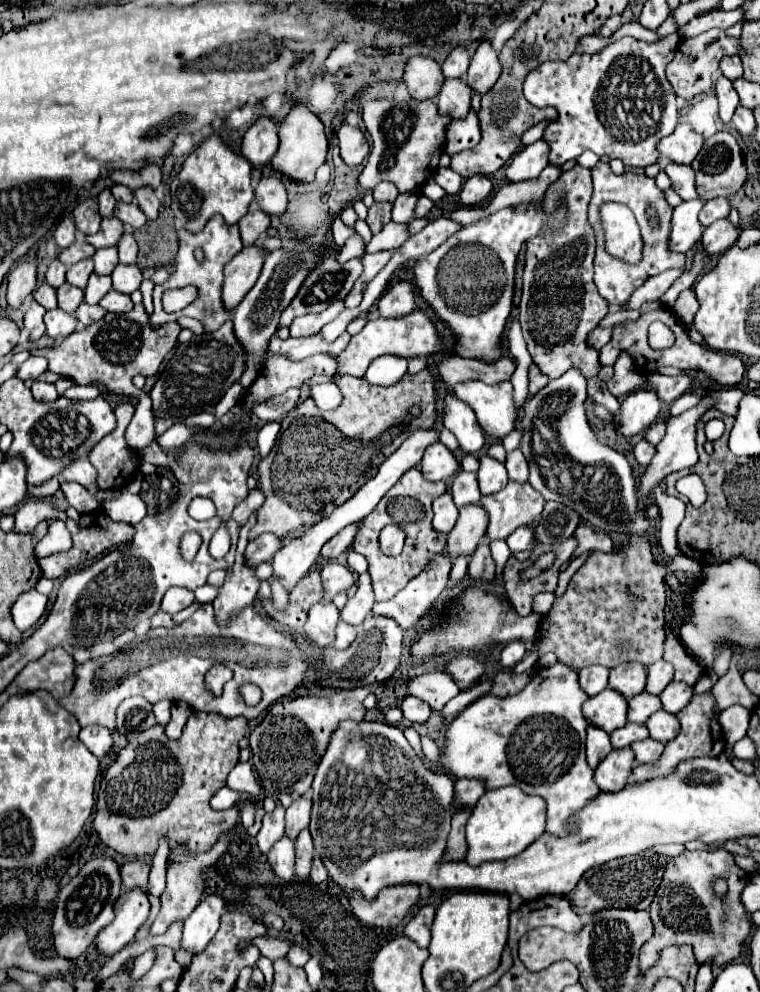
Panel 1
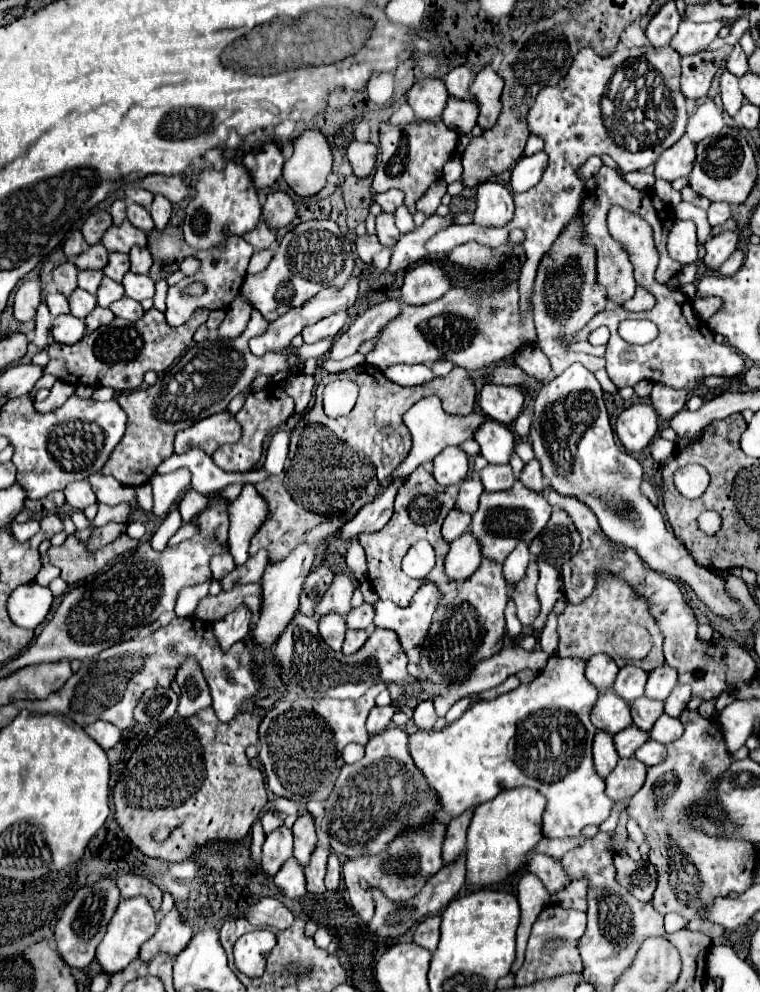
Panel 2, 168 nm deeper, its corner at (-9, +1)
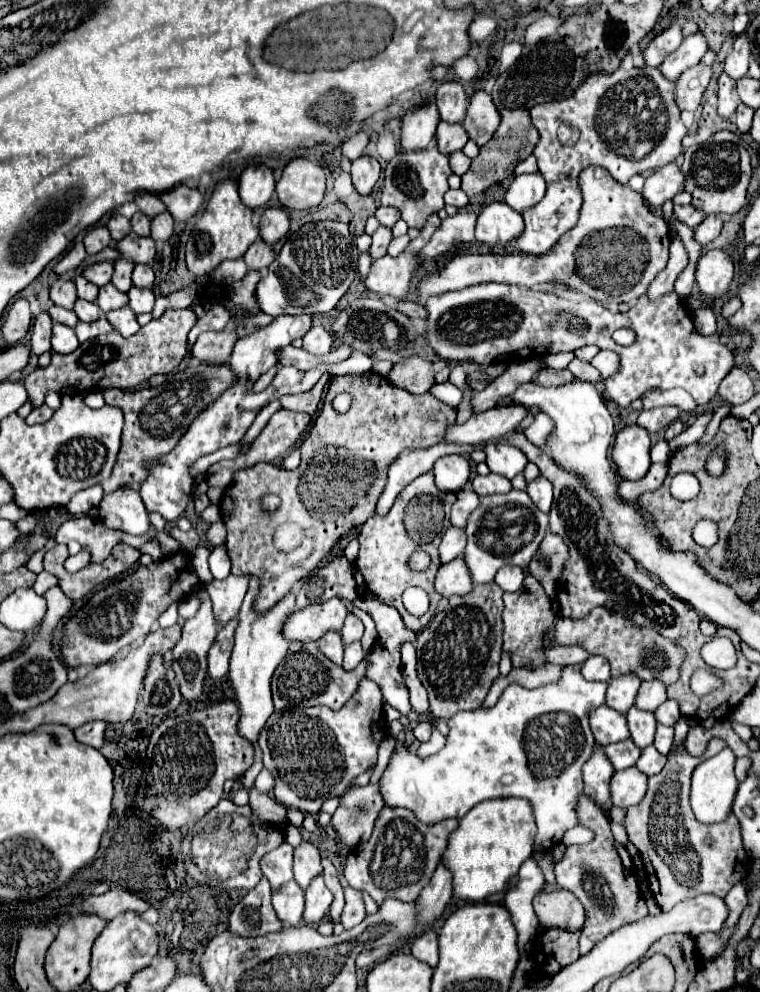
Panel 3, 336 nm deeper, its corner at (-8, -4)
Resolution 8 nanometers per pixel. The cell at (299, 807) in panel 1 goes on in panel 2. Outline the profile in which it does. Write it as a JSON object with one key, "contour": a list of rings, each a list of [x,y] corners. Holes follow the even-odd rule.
{"contour":[[[301,814],[293,824],[293,834],[295,834],[295,858],[299,860],[299,864],[305,866],[317,844],[317,828],[313,816]]]}

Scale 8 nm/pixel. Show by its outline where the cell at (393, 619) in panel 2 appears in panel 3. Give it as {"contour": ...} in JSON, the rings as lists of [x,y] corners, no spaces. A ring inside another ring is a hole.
{"contour":[[[358,599],[354,601],[360,609],[364,609],[374,621],[376,621],[376,627],[378,627],[378,633],[380,633],[380,647],[376,649],[370,649],[368,653],[368,669],[366,669],[366,677],[376,681],[380,687],[382,687],[382,693],[384,693],[384,699],[394,707],[398,709],[402,715],[408,715],[412,711],[410,707],[410,701],[408,701],[408,687],[402,679],[402,671],[400,671],[400,643],[404,641],[414,641],[416,639],[416,633],[414,631],[408,631],[404,627],[404,621],[400,617],[400,613],[390,607],[390,605],[384,605],[382,601],[376,601],[376,599]]]}

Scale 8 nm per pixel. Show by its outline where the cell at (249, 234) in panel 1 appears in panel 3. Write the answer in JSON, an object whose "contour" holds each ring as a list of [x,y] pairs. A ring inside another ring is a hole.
{"contour":[[[258,239],[254,245],[250,245],[250,249],[246,251],[246,255],[242,259],[248,265],[248,269],[262,271],[276,259],[276,255],[274,255],[270,245],[266,245],[262,239]]]}

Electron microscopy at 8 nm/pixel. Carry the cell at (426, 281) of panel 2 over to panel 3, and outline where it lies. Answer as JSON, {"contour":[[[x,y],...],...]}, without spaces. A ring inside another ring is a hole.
{"contour":[[[590,165],[578,179],[582,207],[578,223],[568,229],[556,245],[542,255],[458,255],[444,269],[418,285],[420,297],[458,291],[476,283],[508,283],[532,287],[538,283],[560,283],[596,301],[636,301],[646,293],[650,281],[666,267],[670,237],[666,221],[656,217],[644,203],[642,193],[620,185],[602,167]],[[630,229],[638,235],[630,235]]]}

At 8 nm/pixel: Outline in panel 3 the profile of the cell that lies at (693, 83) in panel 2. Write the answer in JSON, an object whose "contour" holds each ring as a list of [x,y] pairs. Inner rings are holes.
{"contour":[[[696,65],[690,67],[686,73],[682,73],[682,77],[676,81],[676,105],[680,107],[680,111],[696,111],[702,99],[702,93],[710,81],[712,69],[706,65]]]}

